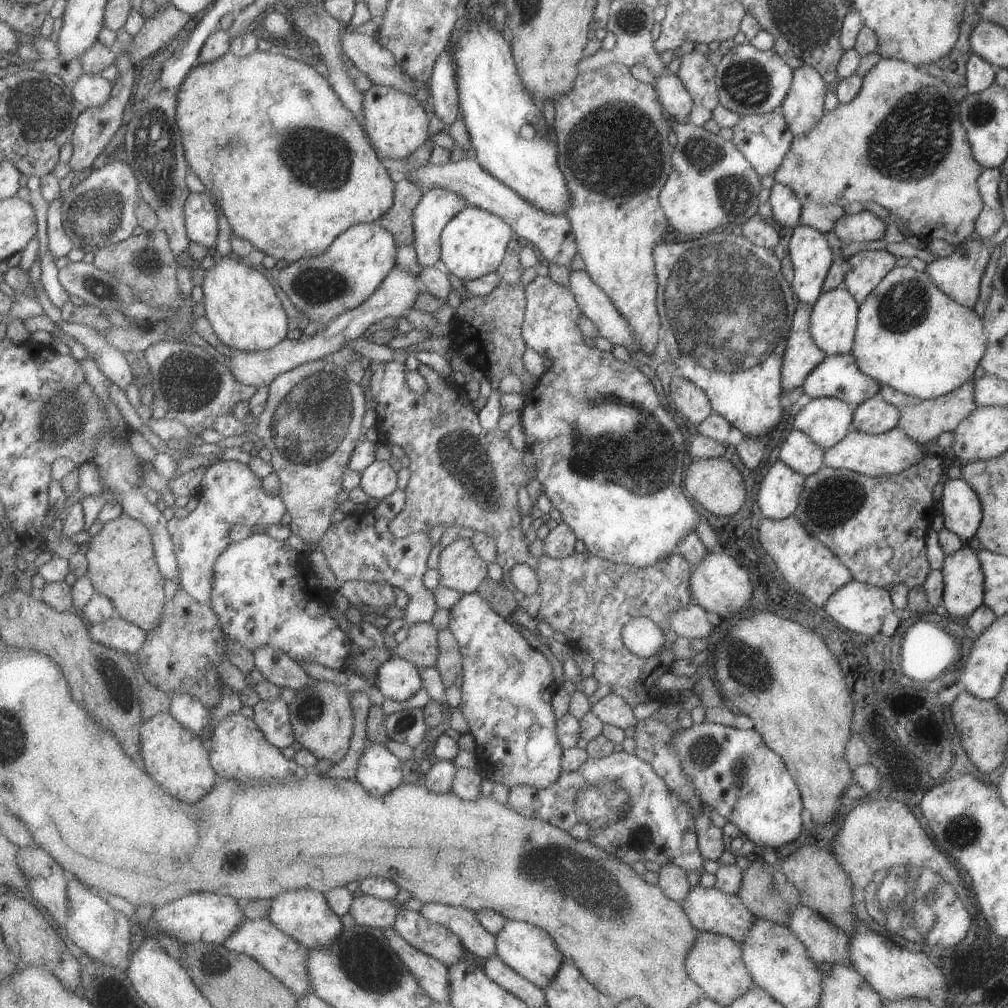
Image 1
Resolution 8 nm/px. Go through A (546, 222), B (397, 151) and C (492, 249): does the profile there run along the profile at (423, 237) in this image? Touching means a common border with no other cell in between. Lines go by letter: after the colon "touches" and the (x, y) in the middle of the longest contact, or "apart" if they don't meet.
A: touches (452, 191)
B: apart
C: touches (445, 228)

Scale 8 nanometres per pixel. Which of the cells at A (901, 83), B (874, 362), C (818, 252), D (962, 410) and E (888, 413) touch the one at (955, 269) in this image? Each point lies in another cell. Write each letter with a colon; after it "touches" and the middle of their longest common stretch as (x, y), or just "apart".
A: touches (963, 240)
B: touches (945, 293)
C: apart
D: apart
E: apart

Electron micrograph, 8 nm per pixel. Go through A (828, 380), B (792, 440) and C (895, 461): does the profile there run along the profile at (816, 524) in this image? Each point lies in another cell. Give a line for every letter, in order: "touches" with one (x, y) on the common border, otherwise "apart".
A: apart
B: touches (814, 471)
C: touches (873, 476)

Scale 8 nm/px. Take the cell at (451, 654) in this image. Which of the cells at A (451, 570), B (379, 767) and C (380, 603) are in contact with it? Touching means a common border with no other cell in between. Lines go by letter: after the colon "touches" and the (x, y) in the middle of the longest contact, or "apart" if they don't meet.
A: apart
B: apart
C: apart

